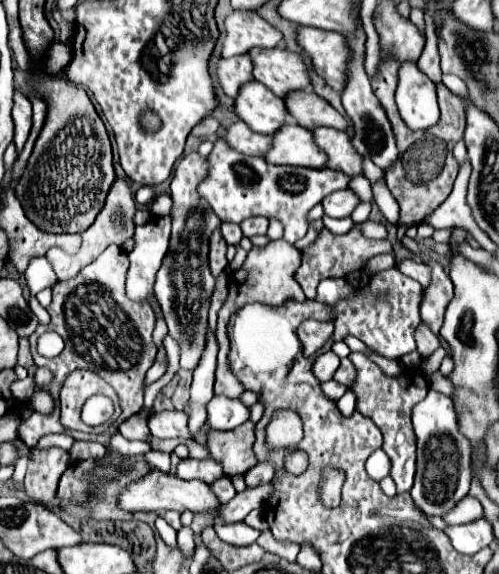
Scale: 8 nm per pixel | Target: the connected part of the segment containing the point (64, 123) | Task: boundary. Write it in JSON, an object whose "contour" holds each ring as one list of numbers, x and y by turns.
{"contour":[[54,78,54,80,44,80,40,84,40,90,44,94,44,100,48,102,48,116,34,144,28,166,24,168,24,174,18,180,16,198,20,200,26,212,26,218,34,222,40,230,54,232,54,234,84,232,102,210,110,184,114,182,114,176,116,176,112,166,112,148,110,148,108,132,104,128,104,122,96,114,88,94,80,86,72,86,66,80]]}

